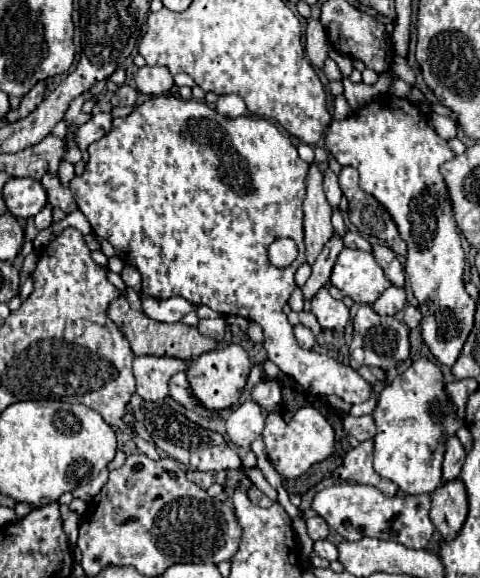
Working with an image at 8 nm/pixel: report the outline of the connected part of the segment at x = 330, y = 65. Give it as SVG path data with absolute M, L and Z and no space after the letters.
M327 57L325 60L325 69L323 69L323 71L325 71L325 75L327 75L329 81L341 81L341 79L343 79L343 75L341 75L337 63L335 63L330 57Z

